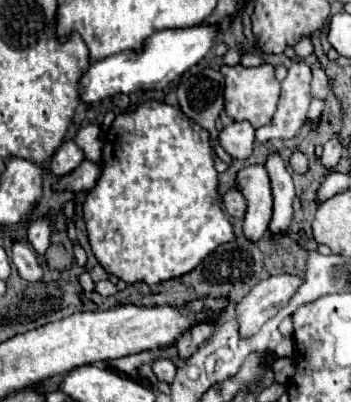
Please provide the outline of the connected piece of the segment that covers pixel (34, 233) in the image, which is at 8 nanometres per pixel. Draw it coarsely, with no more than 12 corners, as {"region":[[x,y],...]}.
{"region":[[47,217],[29,225],[29,243],[39,255],[51,245]]}

